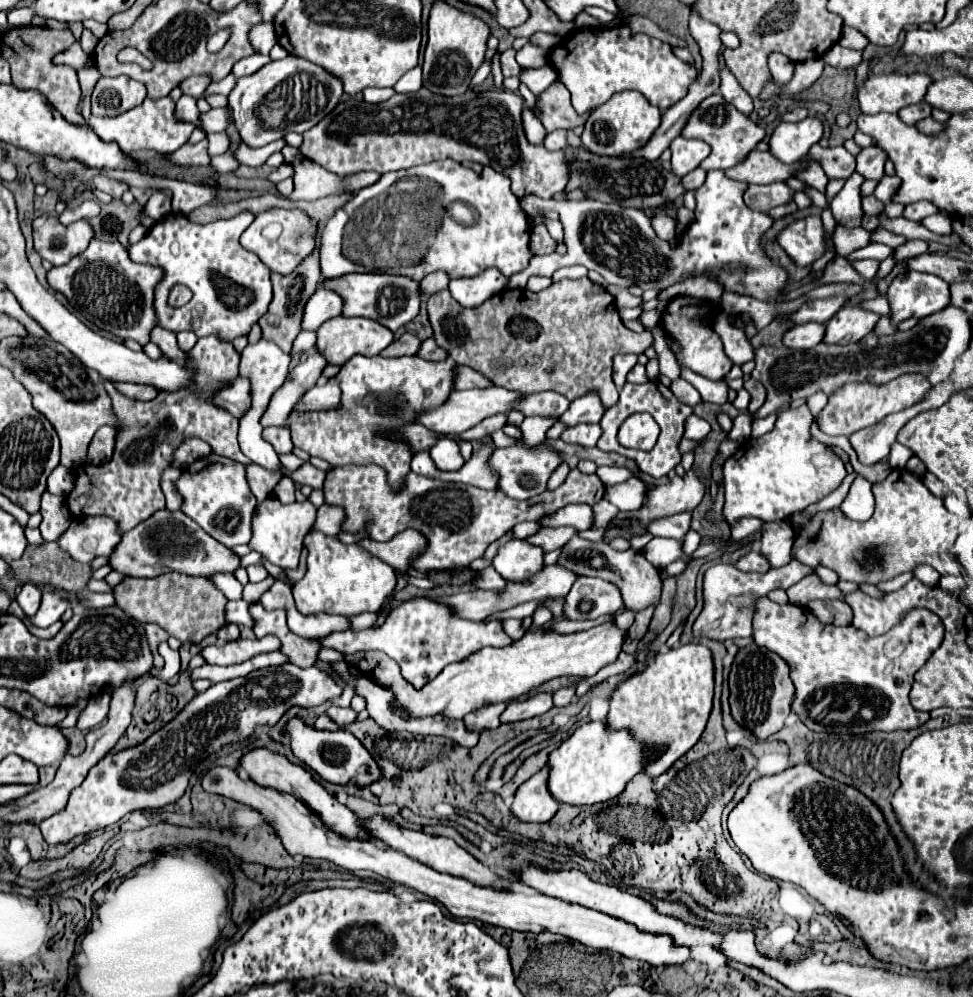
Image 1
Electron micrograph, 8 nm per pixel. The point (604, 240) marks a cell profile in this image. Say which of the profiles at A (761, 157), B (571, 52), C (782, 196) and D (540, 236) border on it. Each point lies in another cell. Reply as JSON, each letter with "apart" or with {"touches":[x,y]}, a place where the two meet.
{"A":{"touches":[734,178]},"B":"apart","C":{"touches":[749,206]},"D":{"touches":[543,255]}}

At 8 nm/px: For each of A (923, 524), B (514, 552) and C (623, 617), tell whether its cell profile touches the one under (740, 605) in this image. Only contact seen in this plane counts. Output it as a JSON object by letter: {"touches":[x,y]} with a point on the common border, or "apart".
{"A":{"touches":[802,562]},"B":"apart","C":"apart"}

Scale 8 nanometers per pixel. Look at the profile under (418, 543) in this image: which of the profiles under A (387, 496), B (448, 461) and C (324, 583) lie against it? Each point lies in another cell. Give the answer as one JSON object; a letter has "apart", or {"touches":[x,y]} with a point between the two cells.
{"A":{"touches":[402,532]},"B":"apart","C":{"touches":[376,556]}}

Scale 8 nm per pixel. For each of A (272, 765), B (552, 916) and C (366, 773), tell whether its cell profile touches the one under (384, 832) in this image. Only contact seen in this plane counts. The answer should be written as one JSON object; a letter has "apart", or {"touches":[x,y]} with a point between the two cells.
{"A":{"touches":[362,827]},"B":{"touches":[434,868]},"C":"apart"}

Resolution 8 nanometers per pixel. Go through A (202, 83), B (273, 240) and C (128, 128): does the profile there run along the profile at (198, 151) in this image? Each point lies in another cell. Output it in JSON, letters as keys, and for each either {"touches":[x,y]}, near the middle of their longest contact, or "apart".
{"A":"apart","B":"apart","C":{"touches":[177,149]}}

